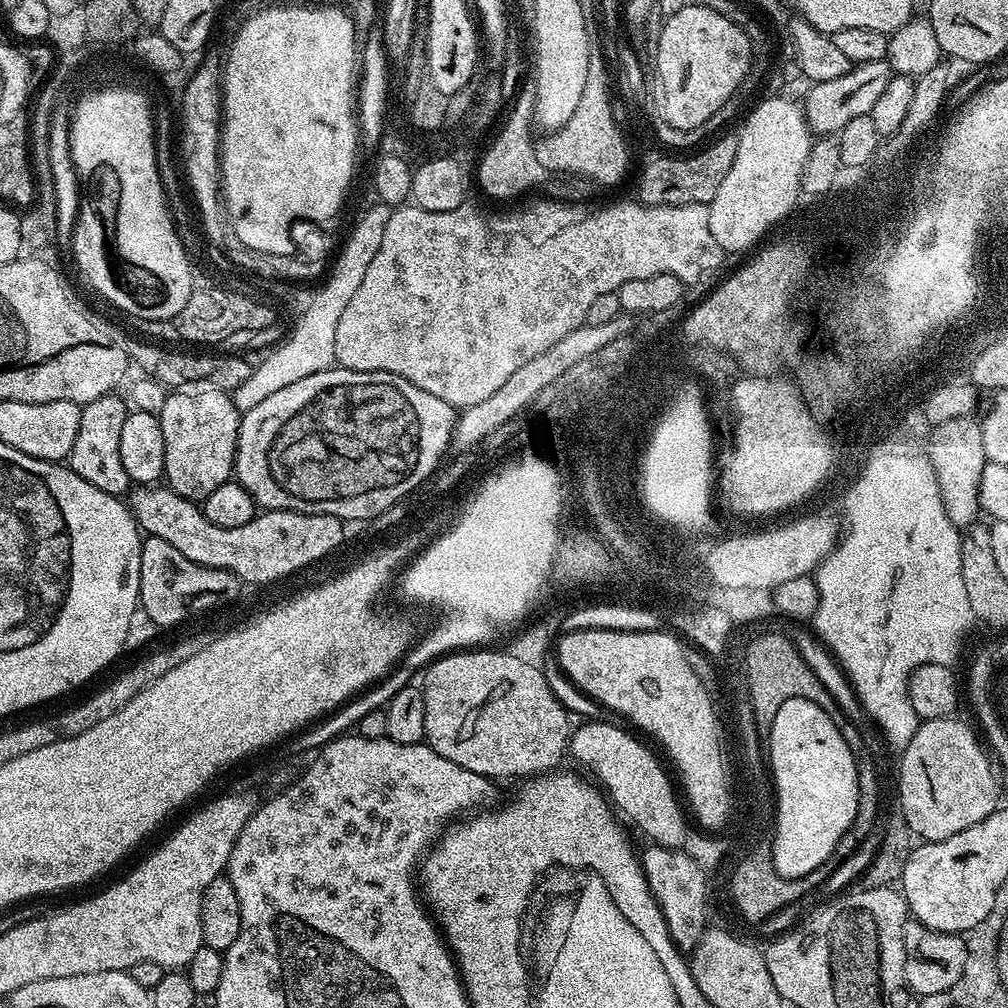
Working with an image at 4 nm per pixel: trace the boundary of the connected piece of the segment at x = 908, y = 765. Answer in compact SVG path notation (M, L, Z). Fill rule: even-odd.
M951 715L923 721L899 753L898 808L904 813L911 835L921 836L919 839L924 842L945 840L974 826L974 822L982 822L1001 803L1000 788L981 737L972 733L970 725L956 719Z

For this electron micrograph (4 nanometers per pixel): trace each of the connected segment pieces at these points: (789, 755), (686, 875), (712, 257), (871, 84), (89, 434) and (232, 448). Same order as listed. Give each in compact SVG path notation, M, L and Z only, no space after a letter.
M790 698L790 702L782 702L781 705L775 706L771 718L772 728L767 731L766 756L770 761L771 777L780 782L780 796L782 801L781 816L779 819L780 839L775 841L773 846L774 870L782 878L797 880L806 874L810 874L816 869L818 864L824 864L838 846L838 842L849 835L848 827L853 827L856 824L856 813L860 811L860 801L862 799L862 793L860 793L860 778L862 776L856 769L856 760L852 756L850 746L846 746L846 742L842 738L838 726L834 726L834 722L830 722L830 714L826 714L826 710L822 710L822 706L818 706L806 698Z
M653 843L647 847L640 856L640 865L644 867L648 885L666 918L670 938L681 952L691 953L706 927L704 911L708 908L708 876L699 862L684 850L663 848Z
M540 200L521 212L508 212L505 216L483 216L472 202L466 202L458 210L435 212L422 210L415 206L400 206L390 214L390 222L386 222L386 230L382 233L382 243L378 246L378 254L374 254L370 267L358 290L354 290L354 298L350 298L346 310L342 310L342 318L338 318L338 326L334 330L334 350L336 364L341 368L358 370L359 372L389 372L398 374L414 386L426 390L426 394L434 394L434 398L442 398L451 408L463 410L474 406L474 402L482 402L498 390L514 374L514 370L526 366L530 358L538 358L560 338L566 338L578 325L588 319L590 306L601 294L618 292L624 282L630 278L654 278L658 274L670 274L678 278L685 286L696 284L707 276L712 276L724 264L726 253L714 242L714 234L710 234L710 214L706 204L687 204L686 206L650 206L633 202L633 204L608 204L605 208L583 208L580 204L559 204L556 200Z
M887 60L866 62L852 67L842 78L830 78L830 82L818 82L809 87L809 92L802 99L804 117L813 133L820 136L839 134L842 126L853 118L867 116L871 113L874 102L878 102L882 90L891 82L894 73Z
M109 394L81 407L78 436L74 438L74 446L67 463L72 472L78 474L78 478L90 482L90 486L98 486L98 490L111 496L123 497L129 491L130 481L122 467L122 454L118 449L122 422L126 422L130 408L118 397L119 395Z
M204 386L199 390L169 391L165 395L164 405L158 415L162 426L162 442L166 442L163 479L167 487L179 496L186 497L187 500L202 502L213 490L218 490L218 486L233 479L236 467L236 443L242 413L234 406L231 395L225 389Z

